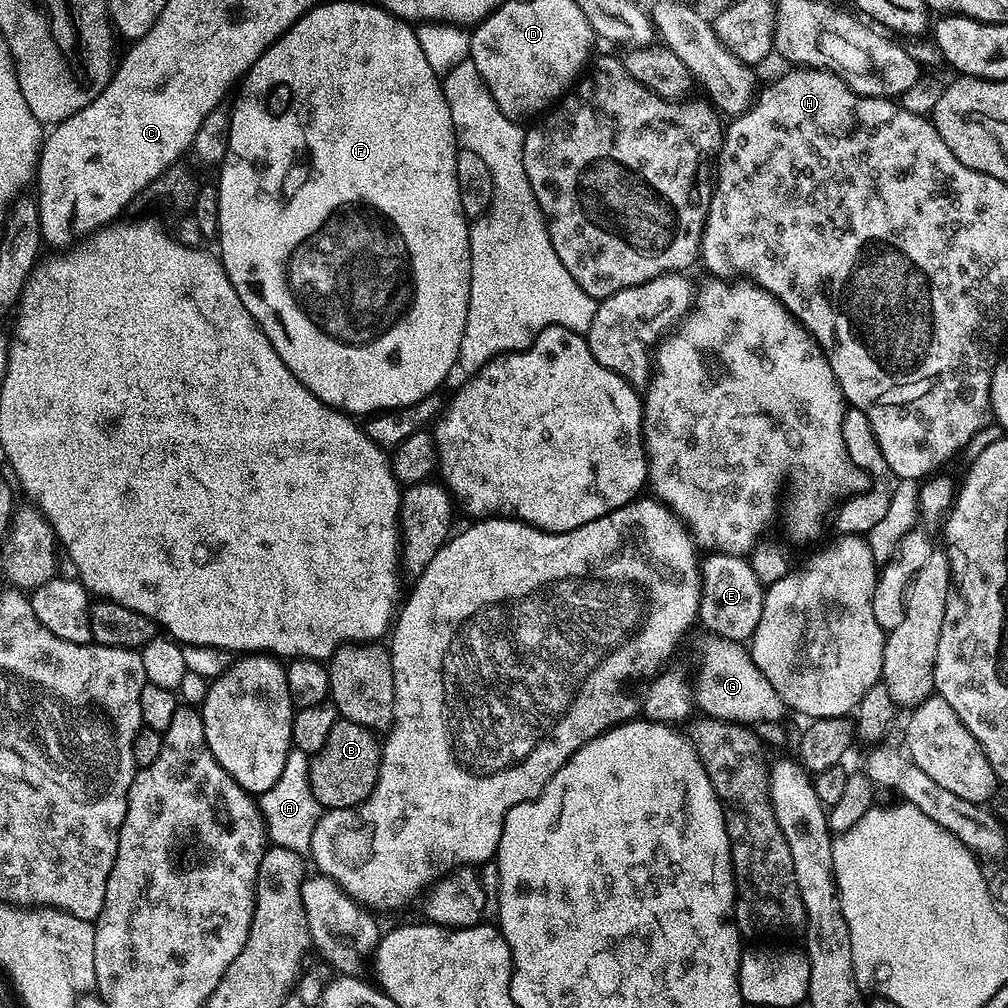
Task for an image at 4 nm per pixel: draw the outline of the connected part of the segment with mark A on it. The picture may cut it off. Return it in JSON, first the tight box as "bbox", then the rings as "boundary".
{"bbox":[258,751,322,854],"boundary":[[[292,751],[286,758],[286,767],[278,777],[278,782],[270,790],[259,793],[258,807],[264,817],[264,827],[269,841],[277,848],[294,850],[301,854],[311,853],[314,828],[318,826],[322,809],[310,790],[308,781],[308,762],[306,752]]]}

